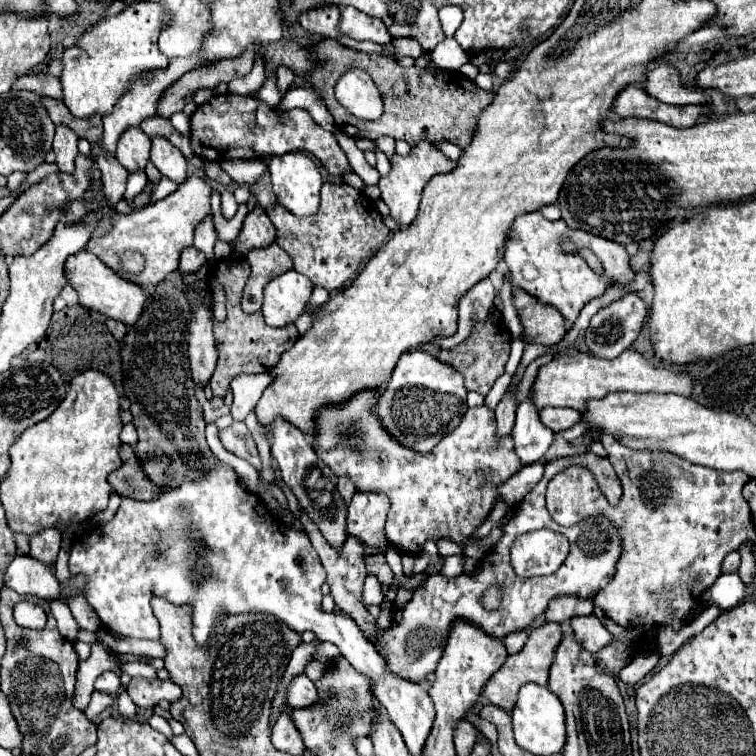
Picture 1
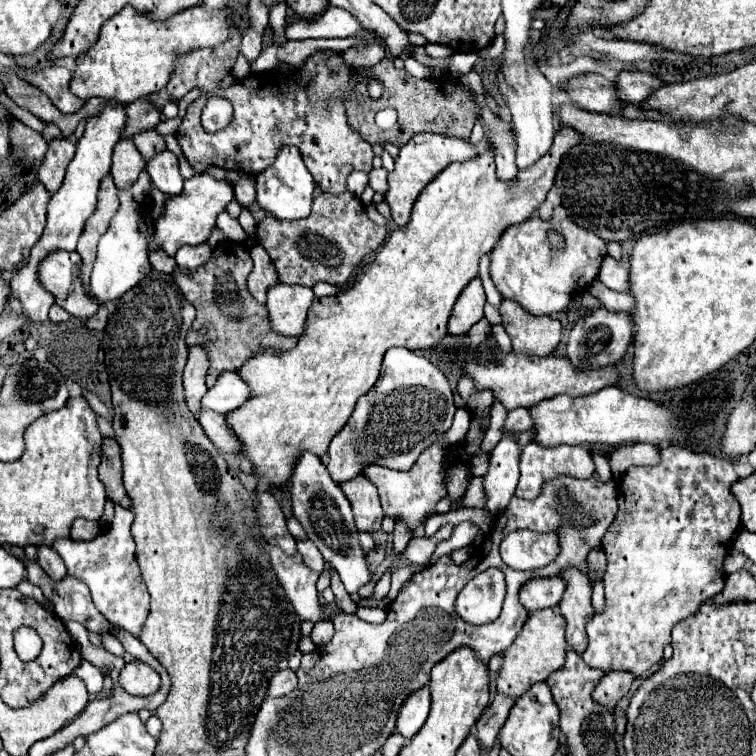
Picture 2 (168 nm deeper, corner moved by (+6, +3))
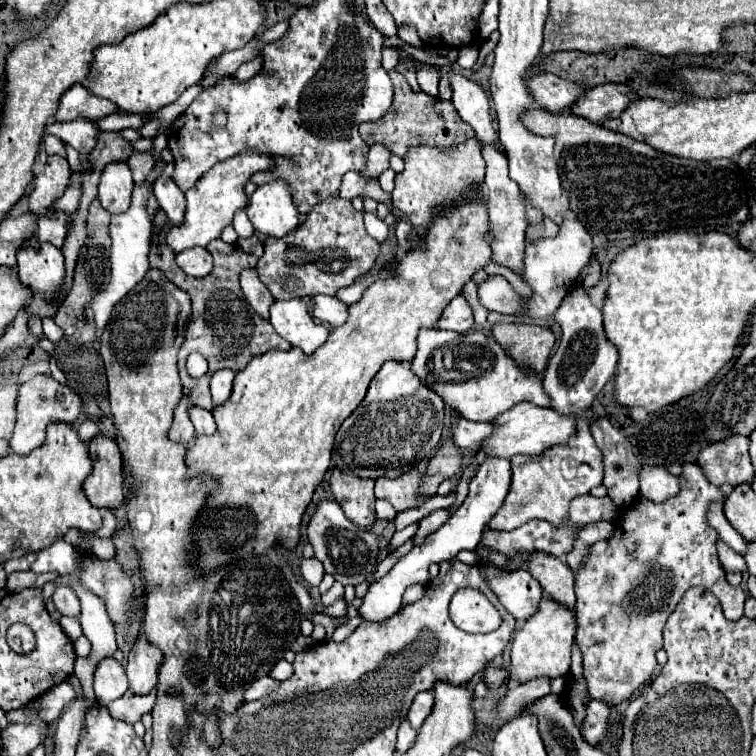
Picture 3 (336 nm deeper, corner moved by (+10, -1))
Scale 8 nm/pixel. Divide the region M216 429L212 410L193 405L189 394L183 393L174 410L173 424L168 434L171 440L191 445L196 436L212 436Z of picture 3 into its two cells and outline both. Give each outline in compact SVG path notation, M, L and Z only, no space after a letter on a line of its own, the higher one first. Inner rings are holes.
M183 393L174 410L173 424L168 434L172 441L186 445L193 443L196 435L194 425L190 421L188 413L191 406L193 406L191 397L189 397L189 394Z
M191 406L188 410L190 421L194 425L196 436L212 436L216 433L217 425L214 421L212 410L206 410L198 406Z

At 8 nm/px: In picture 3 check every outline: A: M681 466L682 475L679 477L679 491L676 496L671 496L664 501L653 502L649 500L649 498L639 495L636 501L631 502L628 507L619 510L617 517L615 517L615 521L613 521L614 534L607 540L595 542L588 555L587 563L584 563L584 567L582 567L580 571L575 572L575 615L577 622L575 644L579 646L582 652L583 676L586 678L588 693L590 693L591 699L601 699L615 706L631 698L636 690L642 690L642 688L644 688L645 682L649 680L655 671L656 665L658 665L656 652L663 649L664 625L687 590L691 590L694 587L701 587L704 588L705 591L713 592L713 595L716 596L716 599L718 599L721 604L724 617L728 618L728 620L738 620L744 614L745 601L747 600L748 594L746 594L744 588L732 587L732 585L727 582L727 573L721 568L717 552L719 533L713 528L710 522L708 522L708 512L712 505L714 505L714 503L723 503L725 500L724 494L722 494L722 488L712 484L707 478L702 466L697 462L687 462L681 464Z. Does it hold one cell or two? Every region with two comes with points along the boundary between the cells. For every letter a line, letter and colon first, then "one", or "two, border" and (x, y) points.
A: one

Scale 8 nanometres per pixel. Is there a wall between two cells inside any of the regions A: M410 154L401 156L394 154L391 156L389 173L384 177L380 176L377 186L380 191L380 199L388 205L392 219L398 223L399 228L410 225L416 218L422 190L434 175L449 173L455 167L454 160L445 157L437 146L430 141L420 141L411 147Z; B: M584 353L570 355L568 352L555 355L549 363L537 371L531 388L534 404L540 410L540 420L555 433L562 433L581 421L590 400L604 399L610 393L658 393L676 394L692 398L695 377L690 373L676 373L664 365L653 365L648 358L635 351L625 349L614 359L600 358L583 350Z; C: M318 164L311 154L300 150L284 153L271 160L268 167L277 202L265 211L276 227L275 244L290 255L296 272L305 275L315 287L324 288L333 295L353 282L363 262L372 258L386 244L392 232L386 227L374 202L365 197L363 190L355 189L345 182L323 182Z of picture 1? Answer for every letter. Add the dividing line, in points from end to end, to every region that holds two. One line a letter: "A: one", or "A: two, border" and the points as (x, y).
A: one
B: two, border (541, 409), (547, 406), (570, 407), (576, 408), (581, 413)
C: two, border (323, 182), (317, 211), (312, 214), (299, 216), (276, 202)

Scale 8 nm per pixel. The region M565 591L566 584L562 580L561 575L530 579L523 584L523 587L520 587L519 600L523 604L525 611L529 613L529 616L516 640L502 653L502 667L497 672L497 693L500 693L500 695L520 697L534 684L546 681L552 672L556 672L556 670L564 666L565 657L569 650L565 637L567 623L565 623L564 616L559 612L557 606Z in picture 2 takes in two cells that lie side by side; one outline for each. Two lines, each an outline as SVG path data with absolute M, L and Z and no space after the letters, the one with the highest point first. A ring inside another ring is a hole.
M561 575L527 580L520 587L519 600L529 614L546 608L557 608L566 584Z
M557 608L529 614L516 640L502 653L502 667L497 672L497 693L520 697L534 684L546 681L552 672L562 668L569 650L565 637L566 625L564 616Z

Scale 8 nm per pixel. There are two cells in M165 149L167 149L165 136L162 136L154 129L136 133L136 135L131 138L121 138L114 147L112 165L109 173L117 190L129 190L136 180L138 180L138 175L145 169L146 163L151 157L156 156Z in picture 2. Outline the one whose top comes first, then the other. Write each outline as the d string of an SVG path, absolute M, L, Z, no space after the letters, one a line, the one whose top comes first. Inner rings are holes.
M154 129L136 133L136 135L132 137L132 140L134 146L136 146L137 152L140 152L145 163L147 163L151 157L167 149L165 145L165 136L162 136Z
M132 137L121 138L114 147L109 173L117 190L129 190L145 166L146 163L140 152L137 152Z

